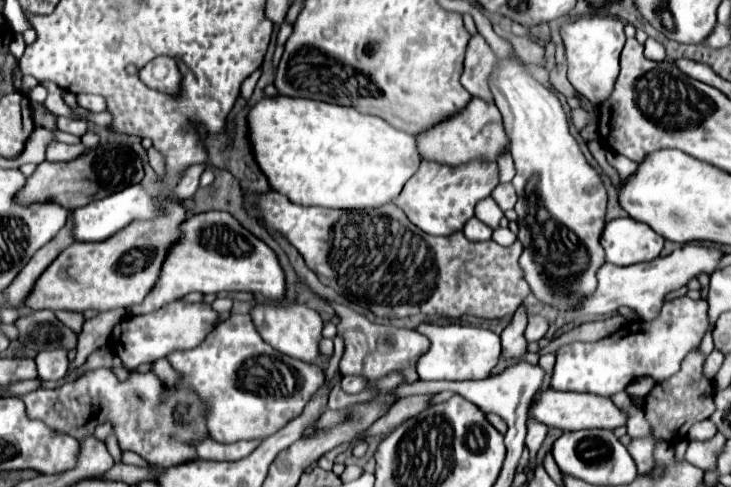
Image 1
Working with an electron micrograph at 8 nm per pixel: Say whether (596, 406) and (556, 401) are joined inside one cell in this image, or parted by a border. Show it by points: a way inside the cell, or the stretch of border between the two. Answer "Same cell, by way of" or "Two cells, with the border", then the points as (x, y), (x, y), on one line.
Same cell, by way of (577, 400)

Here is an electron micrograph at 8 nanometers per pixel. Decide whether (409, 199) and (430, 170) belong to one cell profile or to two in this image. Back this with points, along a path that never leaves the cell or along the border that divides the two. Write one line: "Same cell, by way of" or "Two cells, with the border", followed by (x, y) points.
Same cell, by way of (421, 188)

